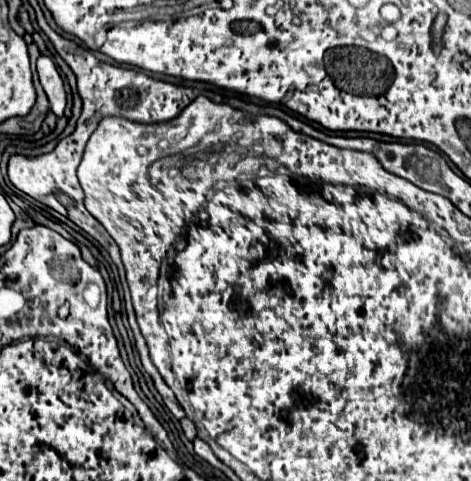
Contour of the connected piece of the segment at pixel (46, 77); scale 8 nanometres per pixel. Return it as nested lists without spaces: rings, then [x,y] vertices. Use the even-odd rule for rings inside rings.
[[[39,57],[37,61],[37,73],[39,73],[39,81],[49,97],[49,103],[51,103],[51,111],[59,117],[63,117],[63,111],[65,111],[65,89],[63,89],[63,81],[53,65],[53,61],[49,57]]]

